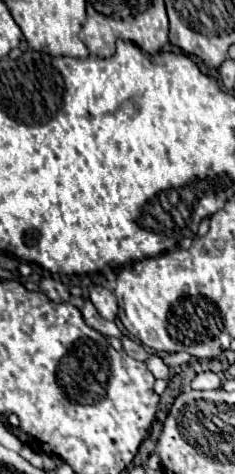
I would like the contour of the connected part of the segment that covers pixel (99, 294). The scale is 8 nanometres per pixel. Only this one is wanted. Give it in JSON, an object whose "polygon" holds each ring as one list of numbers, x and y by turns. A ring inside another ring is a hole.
{"polygon":[[95,286,91,290,89,298,105,320,115,320,115,316,117,316,117,298,111,290,107,290,105,286]]}

